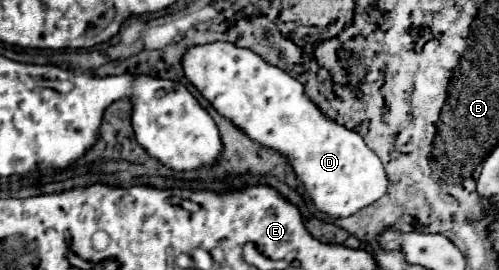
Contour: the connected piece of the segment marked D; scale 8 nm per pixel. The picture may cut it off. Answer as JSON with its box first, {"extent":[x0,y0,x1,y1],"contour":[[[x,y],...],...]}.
{"extent":[181,42,389,218],"contour":[[[209,42],[209,44],[191,46],[185,50],[181,58],[181,66],[187,80],[203,94],[203,98],[211,102],[211,106],[219,114],[229,118],[237,128],[245,130],[247,136],[251,136],[255,142],[269,146],[291,160],[297,176],[305,184],[307,194],[311,196],[315,206],[325,214],[333,218],[351,216],[385,194],[389,182],[377,154],[367,148],[367,144],[357,132],[347,130],[345,126],[339,126],[333,120],[325,118],[321,110],[305,96],[303,86],[287,72],[267,64],[251,50],[239,48],[233,42]]]}

